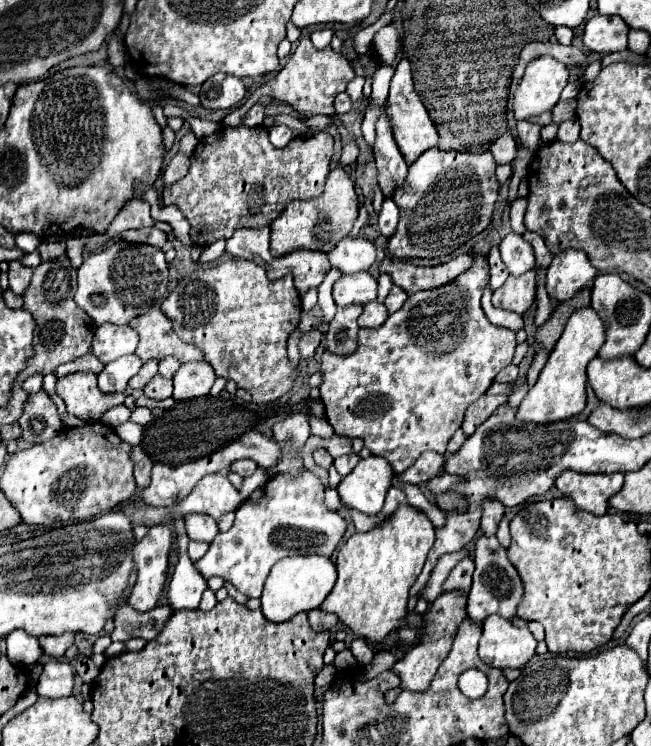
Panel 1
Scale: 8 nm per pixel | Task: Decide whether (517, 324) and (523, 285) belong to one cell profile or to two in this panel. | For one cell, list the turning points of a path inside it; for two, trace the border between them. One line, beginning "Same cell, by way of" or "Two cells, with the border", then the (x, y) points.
Two cells, with the border (493, 293), (491, 301), (496, 308), (512, 311), (516, 314), (524, 316)

